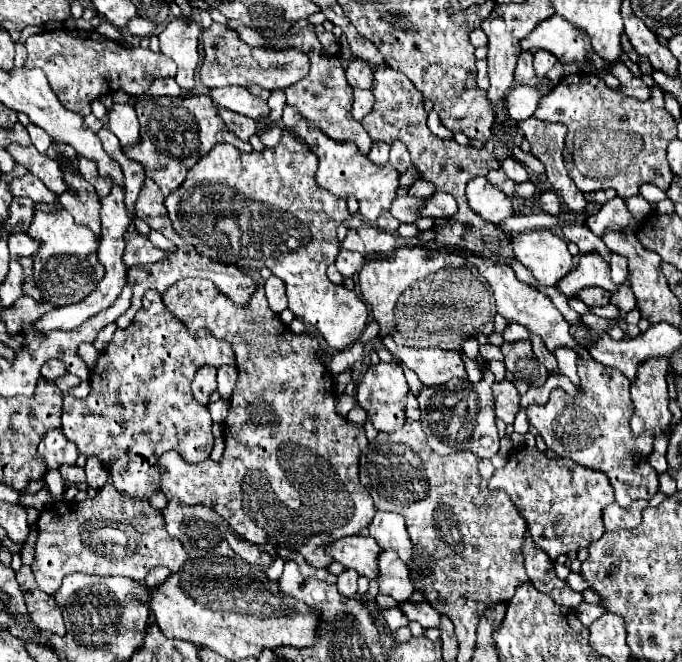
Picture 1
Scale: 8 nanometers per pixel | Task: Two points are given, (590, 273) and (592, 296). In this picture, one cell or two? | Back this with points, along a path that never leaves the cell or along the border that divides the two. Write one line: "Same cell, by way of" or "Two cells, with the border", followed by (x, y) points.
Two cells, with the border (576, 297), (579, 291), (582, 291), (585, 287), (590, 286), (602, 287), (603, 289), (606, 289), (608, 292), (611, 293)

